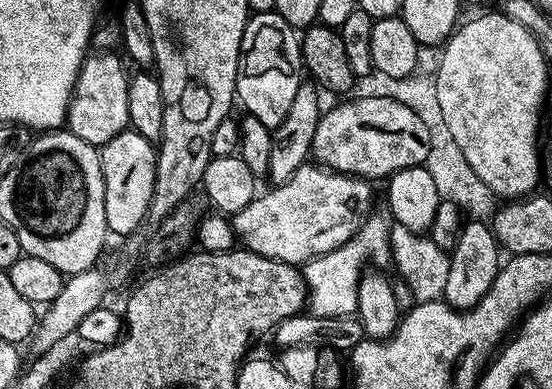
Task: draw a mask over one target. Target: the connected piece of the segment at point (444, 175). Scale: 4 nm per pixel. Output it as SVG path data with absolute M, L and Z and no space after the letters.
M422 45L418 51L418 69L415 75L404 78L388 76L382 70L374 70L368 74L357 76L354 85L349 91L351 99L389 98L399 101L418 113L430 134L430 152L425 163L434 185L437 186L440 199L454 202L460 209L473 220L487 220L495 214L498 205L492 190L482 181L480 175L470 165L462 154L462 149L455 144L450 129L447 128L446 117L442 114L442 105L439 104L437 93L436 71L440 63L441 50L435 46Z

